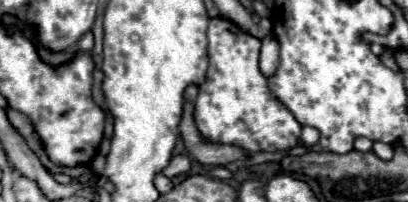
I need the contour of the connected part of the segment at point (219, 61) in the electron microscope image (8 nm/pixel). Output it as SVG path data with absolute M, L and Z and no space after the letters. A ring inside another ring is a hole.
M211 18L207 36L209 36L209 70L207 70L207 80L199 86L199 96L195 102L195 122L203 138L221 144L233 144L247 152L277 152L277 150L297 146L301 136L301 124L271 94L267 86L267 78L259 72L261 42L241 32L231 20L225 18Z

